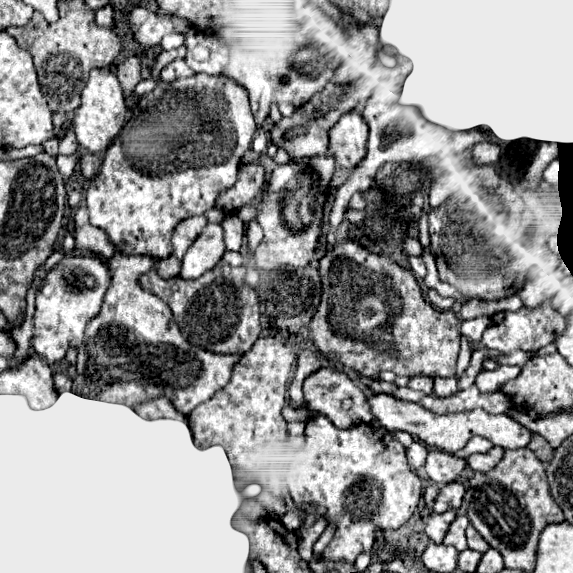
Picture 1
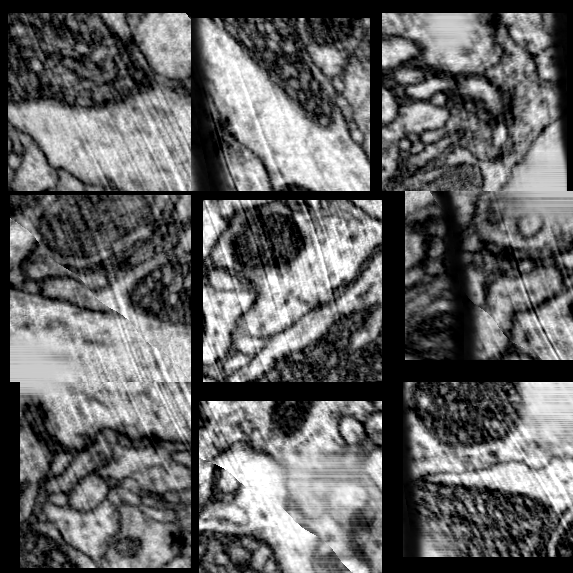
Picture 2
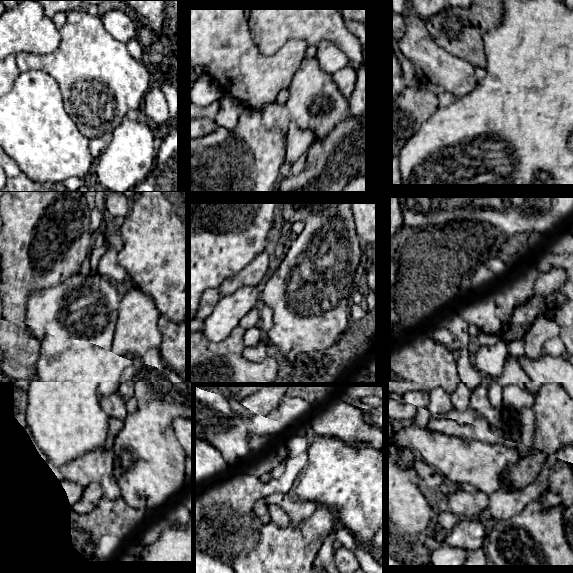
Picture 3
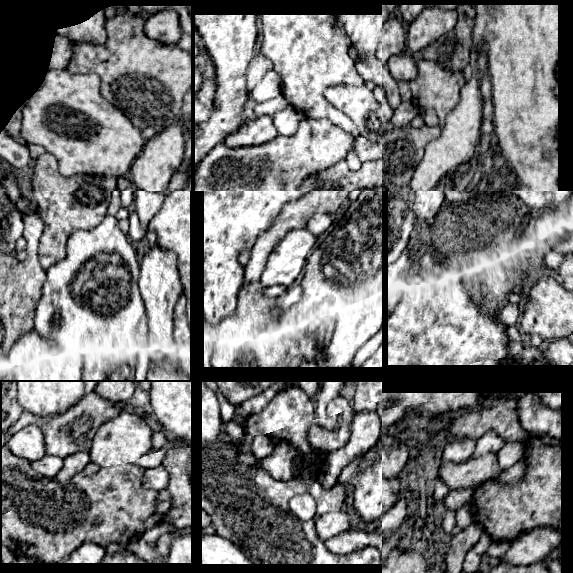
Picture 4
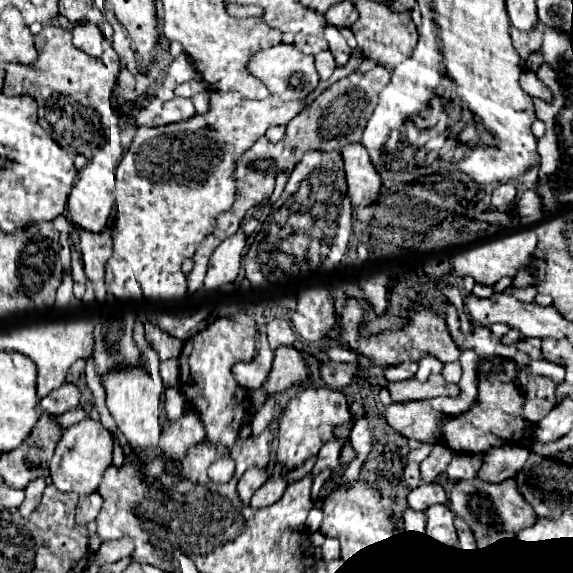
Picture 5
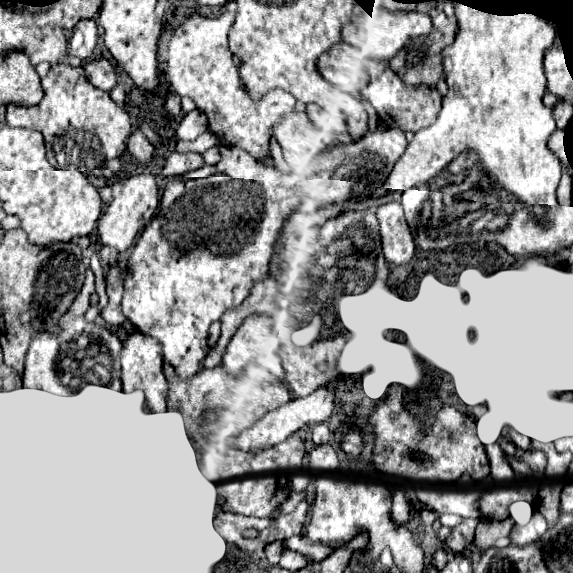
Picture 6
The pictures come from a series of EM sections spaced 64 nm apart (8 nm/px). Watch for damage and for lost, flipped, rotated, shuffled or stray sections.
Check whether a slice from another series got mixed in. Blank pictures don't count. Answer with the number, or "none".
2

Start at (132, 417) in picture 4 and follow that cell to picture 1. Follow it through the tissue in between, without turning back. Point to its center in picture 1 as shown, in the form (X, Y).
(133, 353)

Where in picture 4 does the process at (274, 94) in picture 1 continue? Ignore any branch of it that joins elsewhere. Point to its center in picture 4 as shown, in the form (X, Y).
(373, 120)

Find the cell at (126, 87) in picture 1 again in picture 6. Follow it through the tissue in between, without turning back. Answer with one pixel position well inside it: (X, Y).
(142, 151)

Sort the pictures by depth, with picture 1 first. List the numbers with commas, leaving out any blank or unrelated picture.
1, 3, 6, 5, 4

